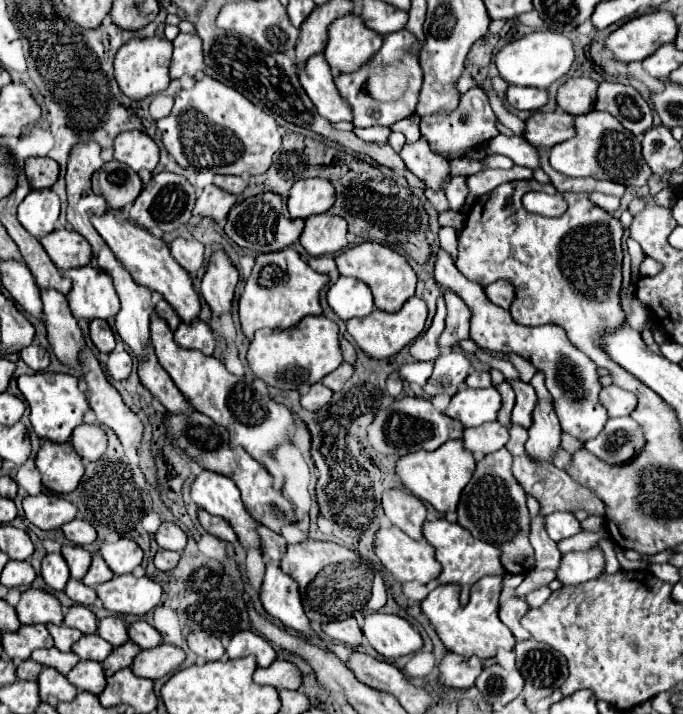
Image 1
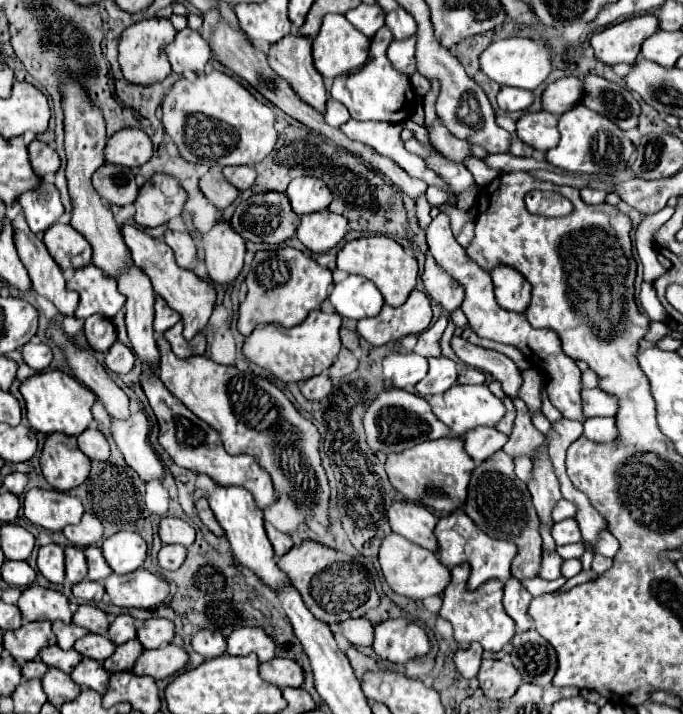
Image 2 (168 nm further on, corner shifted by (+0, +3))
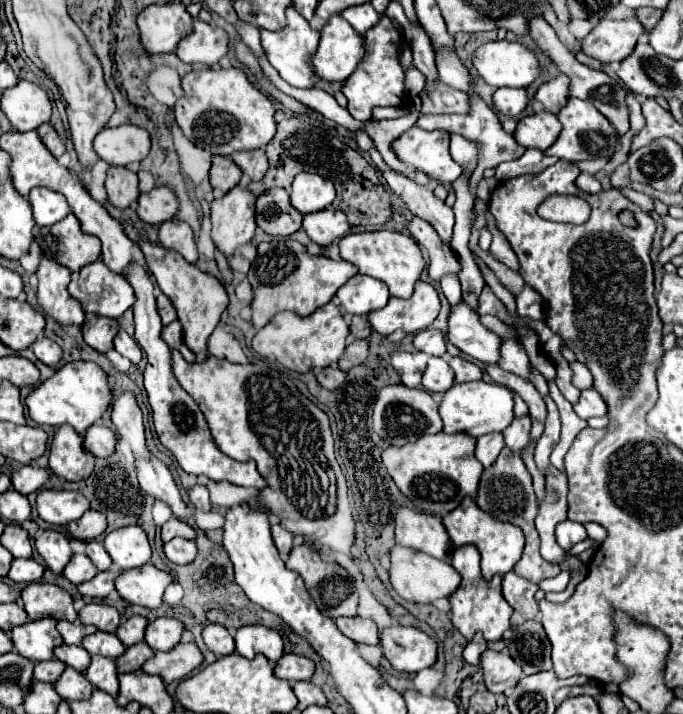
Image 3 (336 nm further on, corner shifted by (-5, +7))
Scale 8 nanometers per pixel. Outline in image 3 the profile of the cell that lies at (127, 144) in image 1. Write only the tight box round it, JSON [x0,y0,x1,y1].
[95,125,149,165]

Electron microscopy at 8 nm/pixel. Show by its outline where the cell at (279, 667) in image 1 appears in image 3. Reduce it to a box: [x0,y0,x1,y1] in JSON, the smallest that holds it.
[275,653,315,683]

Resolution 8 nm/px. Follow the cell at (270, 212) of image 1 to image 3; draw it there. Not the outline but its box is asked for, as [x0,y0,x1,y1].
[257,189,303,237]

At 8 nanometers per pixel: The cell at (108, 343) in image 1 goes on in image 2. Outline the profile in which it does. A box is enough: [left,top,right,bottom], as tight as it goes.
[84,315,116,353]

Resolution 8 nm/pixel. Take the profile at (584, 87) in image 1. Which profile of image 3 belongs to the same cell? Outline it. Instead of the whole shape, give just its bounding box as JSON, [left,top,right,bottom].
[535,75,569,115]

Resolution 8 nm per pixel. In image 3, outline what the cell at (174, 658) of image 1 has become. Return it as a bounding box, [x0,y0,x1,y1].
[143,643,203,683]

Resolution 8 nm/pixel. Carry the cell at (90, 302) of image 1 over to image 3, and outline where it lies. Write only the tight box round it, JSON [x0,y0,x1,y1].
[69,261,135,319]

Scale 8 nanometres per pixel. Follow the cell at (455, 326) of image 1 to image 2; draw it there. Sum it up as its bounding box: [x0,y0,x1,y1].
[422,253,464,315]

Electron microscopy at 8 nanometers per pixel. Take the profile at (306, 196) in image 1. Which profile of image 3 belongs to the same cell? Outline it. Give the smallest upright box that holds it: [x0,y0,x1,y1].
[291,173,335,215]

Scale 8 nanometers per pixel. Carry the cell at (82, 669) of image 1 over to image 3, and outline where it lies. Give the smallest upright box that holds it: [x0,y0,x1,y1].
[85,655,119,697]

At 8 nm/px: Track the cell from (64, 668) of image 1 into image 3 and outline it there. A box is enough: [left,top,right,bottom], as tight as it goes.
[55,645,91,673]

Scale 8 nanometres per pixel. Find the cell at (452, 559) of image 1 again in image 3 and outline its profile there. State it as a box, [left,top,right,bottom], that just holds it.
[443,497,525,579]

